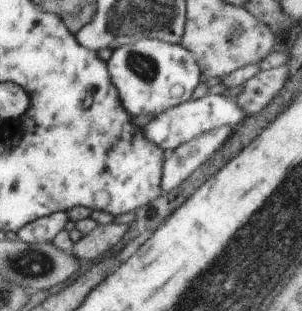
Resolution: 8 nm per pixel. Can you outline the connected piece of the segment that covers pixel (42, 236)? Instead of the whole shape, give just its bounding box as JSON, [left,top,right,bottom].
[19,212,71,243]

